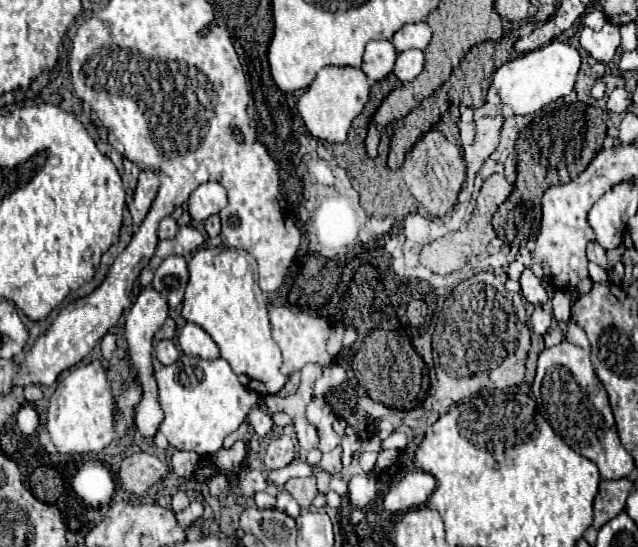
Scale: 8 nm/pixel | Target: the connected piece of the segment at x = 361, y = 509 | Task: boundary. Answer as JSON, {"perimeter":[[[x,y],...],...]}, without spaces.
{"perimeter":[[[368,475],[350,477],[350,481],[348,481],[348,497],[350,497],[352,511],[356,511],[356,513],[350,513],[350,521],[354,525],[358,525],[366,517],[366,507],[376,497],[376,493],[378,493],[378,481],[374,477],[372,479]]]}

